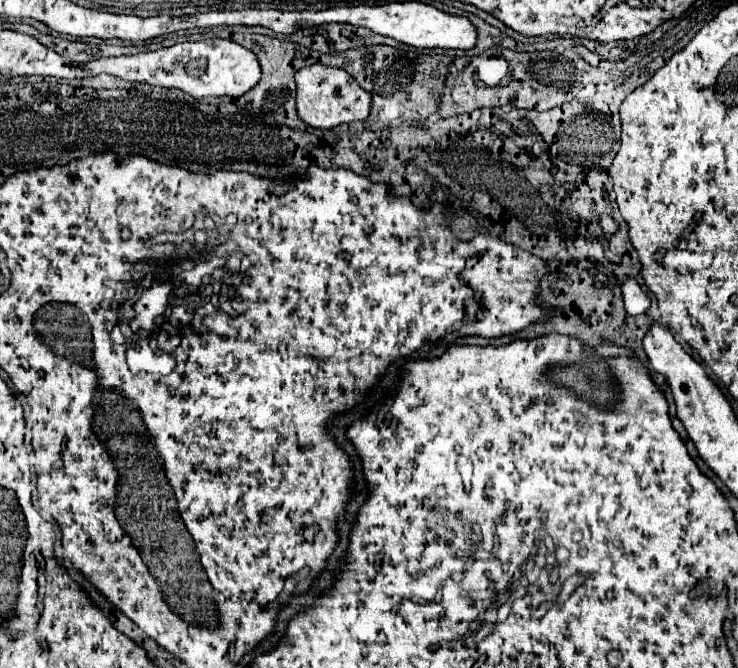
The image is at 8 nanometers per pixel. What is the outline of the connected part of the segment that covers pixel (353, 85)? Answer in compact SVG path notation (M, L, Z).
M310 65L296 73L296 109L300 119L318 129L330 129L342 123L352 121L364 121L370 115L372 109L372 95L364 91L352 75L348 75L344 69L324 67L324 65Z

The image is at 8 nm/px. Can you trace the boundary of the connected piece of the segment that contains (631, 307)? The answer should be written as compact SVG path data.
M628 279L622 283L622 295L624 295L624 305L630 315L644 313L650 307L648 295L640 289L640 285L634 279Z

